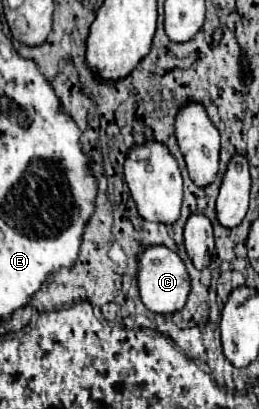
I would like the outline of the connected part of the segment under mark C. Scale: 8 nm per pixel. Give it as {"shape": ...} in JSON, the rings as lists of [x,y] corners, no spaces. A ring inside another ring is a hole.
{"shape":[[[149,246],[139,254],[139,262],[139,292],[143,304],[157,314],[171,314],[181,310],[191,292],[191,278],[179,254],[167,246]]]}

